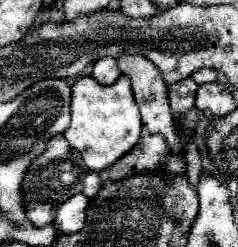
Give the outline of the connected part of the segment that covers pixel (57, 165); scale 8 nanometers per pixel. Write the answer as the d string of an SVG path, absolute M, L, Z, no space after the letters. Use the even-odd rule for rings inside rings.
M56 135L46 141L46 151L40 153L40 157L32 159L32 163L26 169L24 181L22 181L22 203L28 213L28 219L36 223L38 227L52 223L52 209L56 205L62 205L68 201L68 197L82 193L84 189L84 175L88 173L86 165L80 161L80 153L68 145L64 135Z

